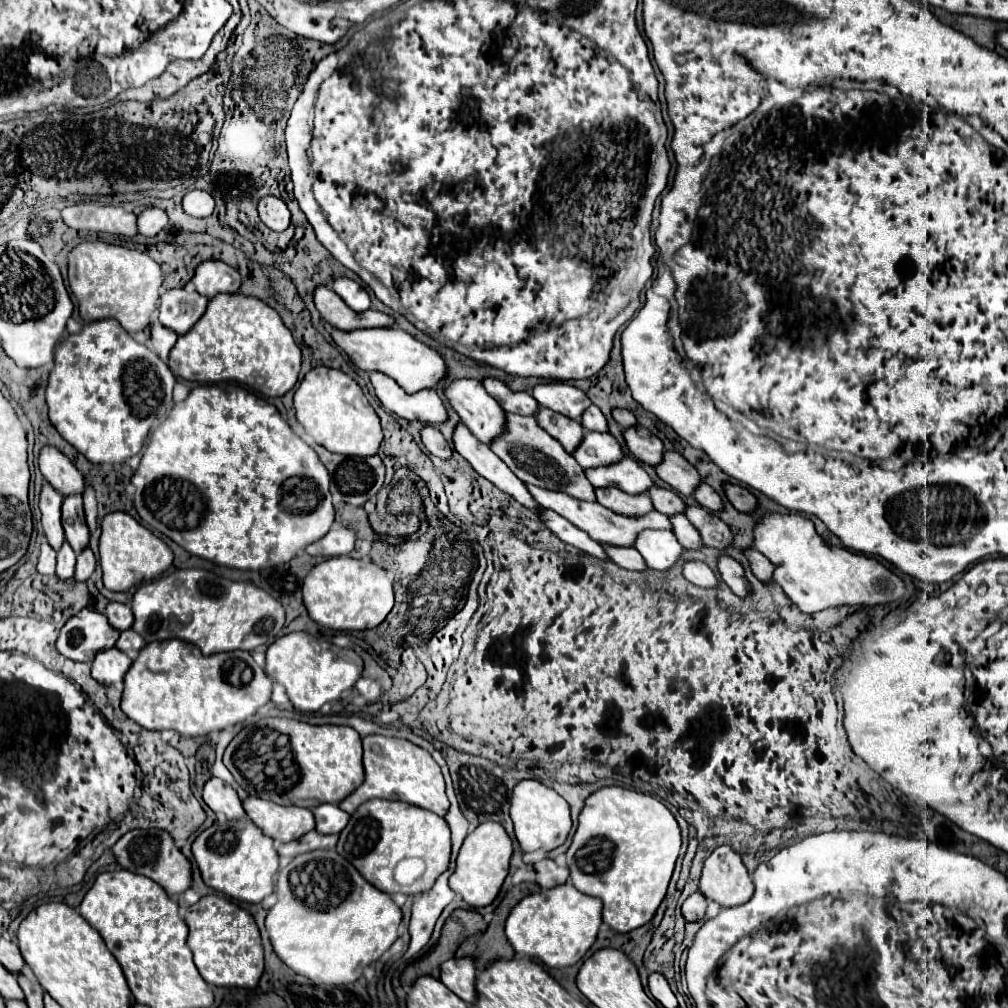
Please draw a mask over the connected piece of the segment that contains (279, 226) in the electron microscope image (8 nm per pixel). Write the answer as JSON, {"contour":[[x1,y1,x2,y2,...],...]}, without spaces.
{"contour":[[264,196,260,202,258,202,258,212,260,212,260,220,270,228,270,230,276,230,276,232,282,232,290,226,290,220,292,220,292,214,286,206,284,200,276,198,276,196]]}

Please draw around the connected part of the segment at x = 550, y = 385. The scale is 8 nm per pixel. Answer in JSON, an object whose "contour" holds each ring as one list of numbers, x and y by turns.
{"contour":[[542,382,534,386,532,396,544,408,564,414,572,420,580,420,582,412,592,404,590,398,568,382]]}

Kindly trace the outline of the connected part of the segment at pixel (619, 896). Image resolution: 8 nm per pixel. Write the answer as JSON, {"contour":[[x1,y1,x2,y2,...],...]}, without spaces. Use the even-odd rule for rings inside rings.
{"contour":[[604,786,584,800,566,862,572,884,602,900,602,920,616,932,630,932,652,920,666,894,678,852,678,822,658,798,620,786]]}

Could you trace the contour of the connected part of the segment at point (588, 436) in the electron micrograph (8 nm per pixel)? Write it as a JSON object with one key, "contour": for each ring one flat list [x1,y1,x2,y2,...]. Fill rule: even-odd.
{"contour":[[586,432,580,446,572,452,576,462,584,468,612,464,614,460,622,458,620,444,608,432]]}

